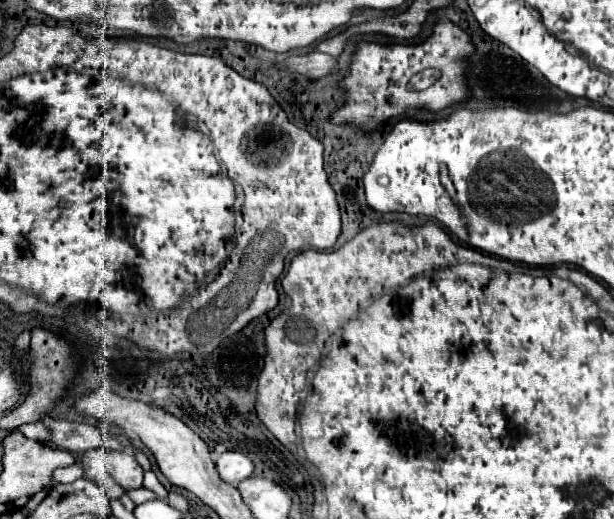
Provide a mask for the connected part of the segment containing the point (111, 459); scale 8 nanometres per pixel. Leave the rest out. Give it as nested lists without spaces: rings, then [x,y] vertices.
[[[93,449],[79,457],[79,465],[89,481],[109,475],[125,491],[139,489],[143,485],[143,469],[129,453],[119,453],[111,449]]]

